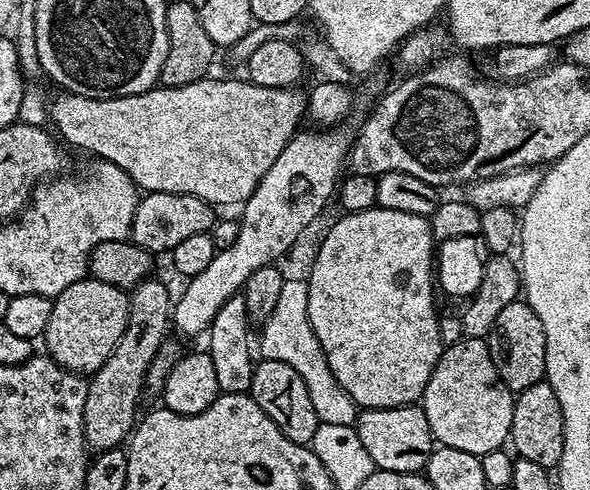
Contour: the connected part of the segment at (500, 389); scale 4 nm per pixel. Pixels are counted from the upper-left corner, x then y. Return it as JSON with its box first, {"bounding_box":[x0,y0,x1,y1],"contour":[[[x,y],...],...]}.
{"bounding_box":[419,336,514,454],"contour":[[[462,336],[454,345],[446,344],[441,350],[439,363],[427,379],[425,395],[419,404],[425,410],[427,423],[433,432],[433,440],[438,446],[455,447],[458,451],[471,451],[475,454],[495,451],[509,441],[511,415],[513,414],[514,394],[499,379],[495,363],[491,363],[491,351],[488,340],[479,337]]]}

